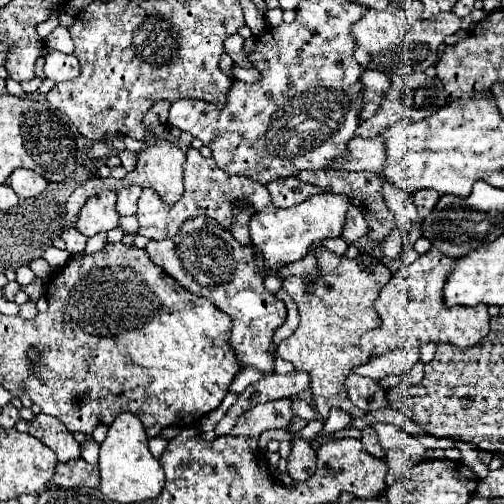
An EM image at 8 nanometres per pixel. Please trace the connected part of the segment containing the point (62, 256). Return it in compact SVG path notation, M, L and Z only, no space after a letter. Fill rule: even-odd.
M53 245L48 247L48 249L43 254L43 258L49 263L53 268L63 266L71 257L71 253L67 250L60 250Z

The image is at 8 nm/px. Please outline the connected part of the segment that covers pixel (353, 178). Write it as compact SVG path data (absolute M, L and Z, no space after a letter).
M325 169L325 171L301 171L297 175L303 183L311 183L311 185L323 185L327 191L331 193L345 193L347 197L351 197L351 201L361 207L363 217L367 219L367 235L371 237L371 241L375 245L381 245L385 241L385 237L391 233L391 229L395 227L395 215L387 209L383 193L381 193L381 177L377 173L371 171L361 171L361 173L351 173L351 171L337 171L337 169Z

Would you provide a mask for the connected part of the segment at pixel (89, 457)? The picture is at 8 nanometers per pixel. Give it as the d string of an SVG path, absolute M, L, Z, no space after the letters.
M87 439L81 443L81 459L85 459L91 465L97 465L99 459L99 443L95 439Z

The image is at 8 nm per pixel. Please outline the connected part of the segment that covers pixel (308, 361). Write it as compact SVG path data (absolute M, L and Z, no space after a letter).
M313 247L313 253L317 257L317 273L313 277L291 275L283 279L281 289L297 303L301 321L293 335L279 343L277 357L293 363L297 371L309 373L313 405L325 421L333 407L349 409L343 385L355 365L367 363L367 357L359 349L359 339L369 329L379 327L373 303L381 287L391 279L391 271L367 253L361 253L359 259L347 259L323 247Z

